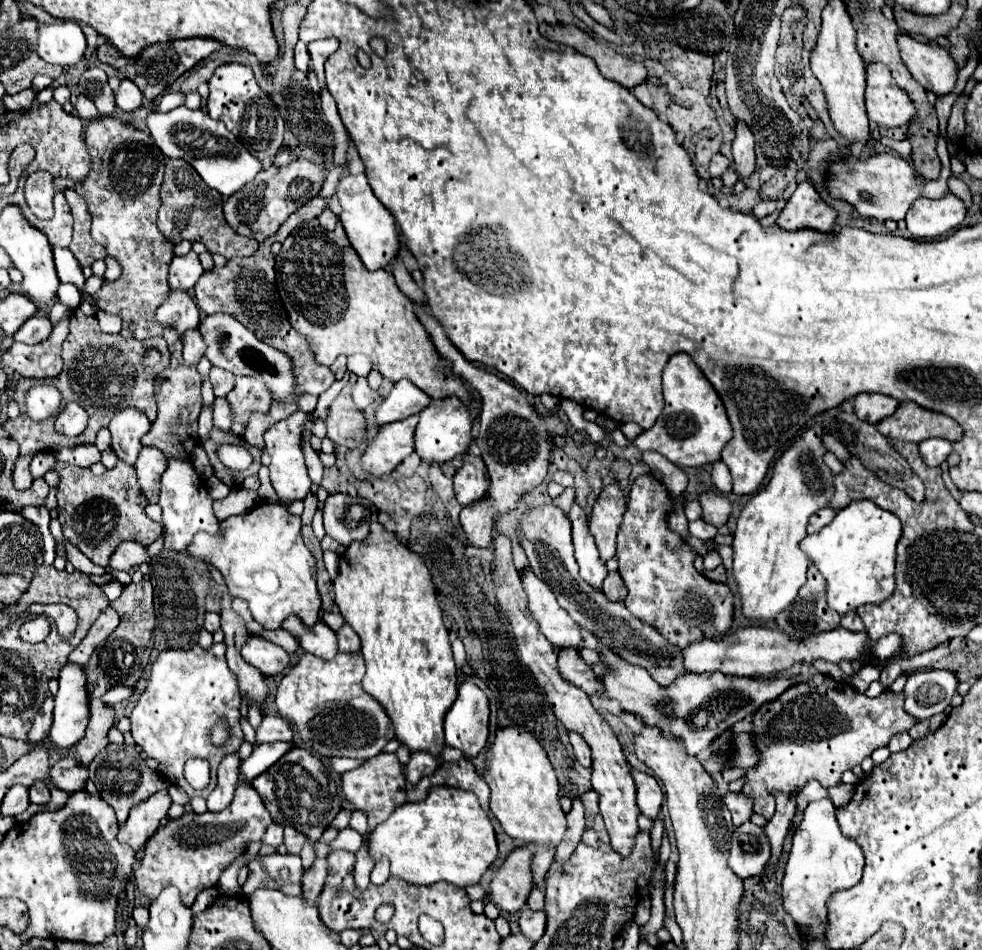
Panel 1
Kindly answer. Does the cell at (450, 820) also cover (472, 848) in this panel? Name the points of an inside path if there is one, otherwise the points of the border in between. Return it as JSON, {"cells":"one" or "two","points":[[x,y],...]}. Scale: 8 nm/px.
{"cells":"one","points":[[467,832]]}

